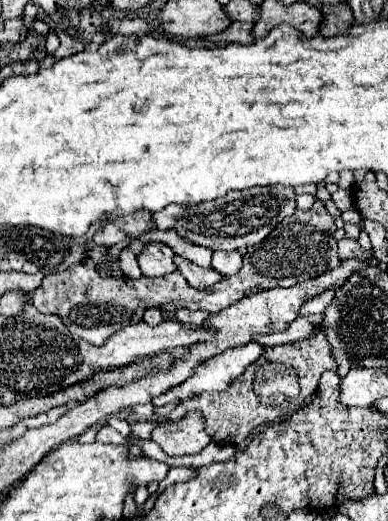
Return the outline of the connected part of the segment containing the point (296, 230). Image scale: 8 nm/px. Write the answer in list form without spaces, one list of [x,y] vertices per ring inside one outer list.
[[[317,199],[311,211],[295,211],[291,217],[285,217],[267,239],[259,245],[247,247],[243,255],[243,267],[231,277],[223,277],[219,283],[207,289],[195,289],[187,285],[185,277],[179,271],[173,271],[163,277],[139,277],[139,279],[111,279],[101,277],[95,267],[89,263],[71,265],[63,273],[51,273],[43,279],[41,287],[35,289],[31,301],[45,315],[57,315],[67,329],[89,341],[91,345],[103,345],[103,341],[115,331],[135,325],[143,319],[145,309],[157,307],[163,311],[175,311],[179,307],[187,309],[205,309],[209,313],[219,313],[223,307],[237,303],[249,293],[271,287],[291,287],[299,281],[317,277],[329,269],[341,265],[337,255],[337,241],[333,233],[325,233],[325,205]]]

